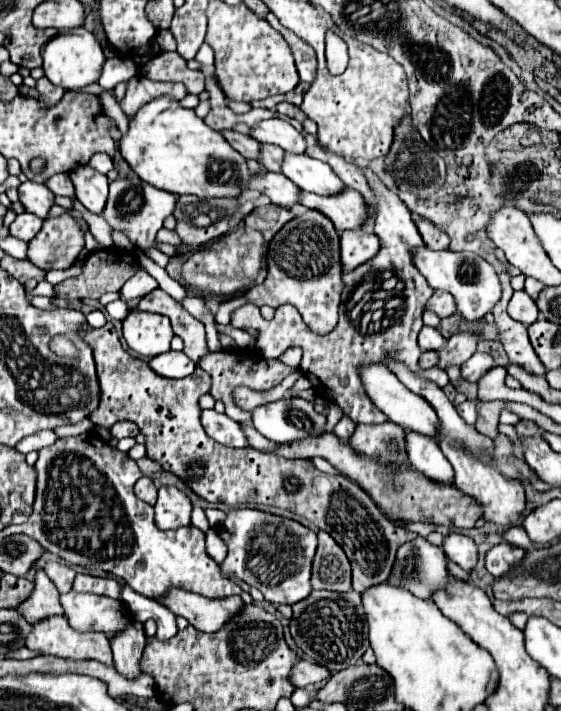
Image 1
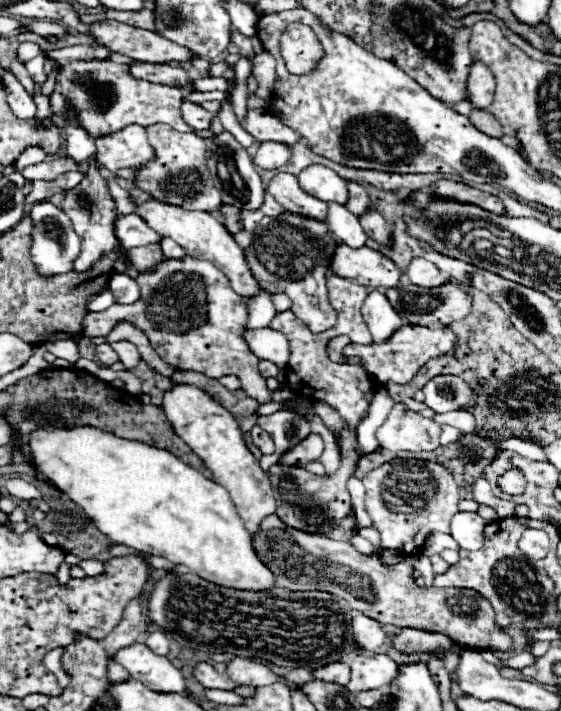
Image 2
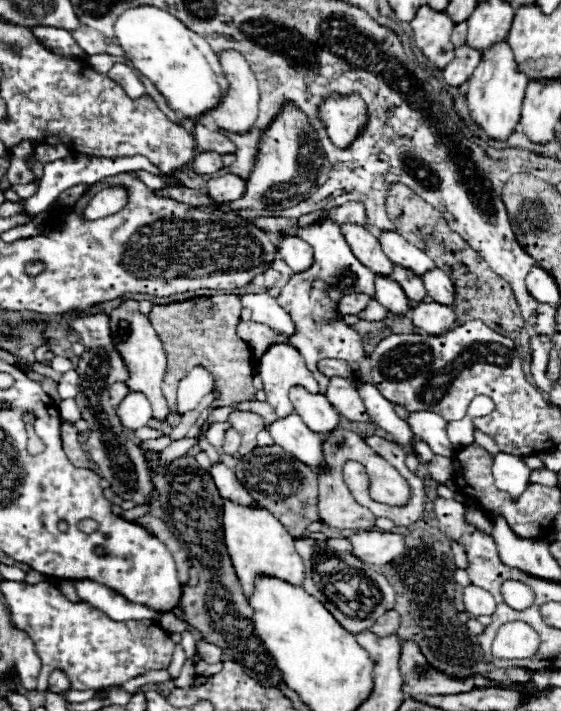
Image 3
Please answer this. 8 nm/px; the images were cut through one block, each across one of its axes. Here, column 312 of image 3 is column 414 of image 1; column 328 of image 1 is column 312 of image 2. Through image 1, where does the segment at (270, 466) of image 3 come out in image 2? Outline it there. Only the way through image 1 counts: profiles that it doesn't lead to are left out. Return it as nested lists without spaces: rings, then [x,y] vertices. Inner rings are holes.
[[[310,434],[310,436],[306,436],[306,440],[302,440],[302,444],[298,444],[298,448],[290,448],[290,452],[286,452],[286,456],[280,456],[278,464],[304,466],[308,462],[320,460],[322,450],[324,450],[322,438],[318,434]]]

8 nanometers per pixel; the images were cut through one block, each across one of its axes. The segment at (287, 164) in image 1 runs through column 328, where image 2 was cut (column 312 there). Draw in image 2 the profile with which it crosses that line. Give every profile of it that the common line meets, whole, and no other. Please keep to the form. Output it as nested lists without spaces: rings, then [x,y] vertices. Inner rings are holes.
[[[310,166],[300,172],[298,182],[302,190],[312,194],[322,202],[348,202],[348,184],[334,170],[324,166]]]

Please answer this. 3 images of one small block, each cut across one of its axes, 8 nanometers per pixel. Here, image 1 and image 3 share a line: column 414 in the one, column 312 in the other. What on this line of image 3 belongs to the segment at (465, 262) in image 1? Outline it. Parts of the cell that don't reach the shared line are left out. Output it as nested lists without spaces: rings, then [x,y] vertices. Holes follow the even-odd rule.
[[[298,236],[280,238],[278,252],[282,254],[282,260],[292,268],[294,274],[306,272],[314,264],[314,252],[312,248]]]

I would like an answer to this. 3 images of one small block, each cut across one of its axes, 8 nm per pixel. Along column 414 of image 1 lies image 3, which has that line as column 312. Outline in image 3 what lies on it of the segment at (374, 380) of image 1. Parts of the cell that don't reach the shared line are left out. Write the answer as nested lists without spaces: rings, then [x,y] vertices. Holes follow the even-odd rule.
[[[292,388],[290,400],[294,404],[294,412],[302,416],[302,422],[312,432],[328,434],[340,422],[340,414],[334,410],[324,394],[310,394],[304,388]]]

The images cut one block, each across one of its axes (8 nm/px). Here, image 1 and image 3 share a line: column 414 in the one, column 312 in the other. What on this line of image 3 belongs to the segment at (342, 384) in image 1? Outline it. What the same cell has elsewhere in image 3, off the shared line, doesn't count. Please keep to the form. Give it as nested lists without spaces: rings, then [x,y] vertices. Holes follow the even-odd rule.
[[[332,222],[312,224],[308,228],[300,228],[298,236],[314,248],[314,268],[310,268],[310,272],[304,272],[304,274],[294,274],[290,282],[282,288],[282,294],[278,296],[278,304],[282,304],[282,308],[290,312],[294,324],[298,324],[298,334],[292,336],[292,344],[302,352],[307,368],[319,384],[320,393],[324,394],[330,378],[318,372],[318,360],[336,358],[336,360],[346,360],[346,362],[358,362],[360,358],[366,356],[362,338],[354,330],[350,330],[346,324],[340,322],[338,314],[334,312],[334,304],[346,294],[374,296],[376,276],[372,270],[368,270],[364,264],[358,262],[358,258],[352,254],[350,246],[346,244],[336,224]],[[342,332],[348,338],[342,338]]]

